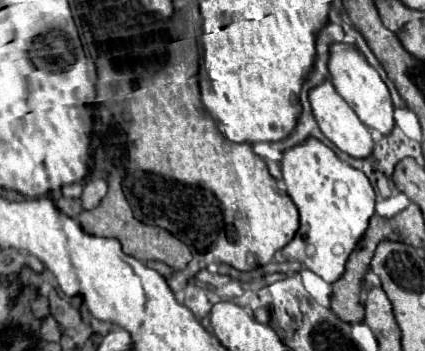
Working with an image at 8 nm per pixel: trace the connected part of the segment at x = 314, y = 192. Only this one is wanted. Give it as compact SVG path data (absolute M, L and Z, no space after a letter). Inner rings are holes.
M313 136L283 152L281 172L283 182L287 186L287 194L299 210L299 230L293 236L293 240L287 246L283 246L283 254L285 258L299 260L305 268L321 276L325 282L333 284L335 280L339 280L339 276L343 276L343 264L351 254L351 248L355 248L359 236L363 236L363 232L367 230L367 220L375 214L375 190L361 170L341 162L329 146L325 146Z

